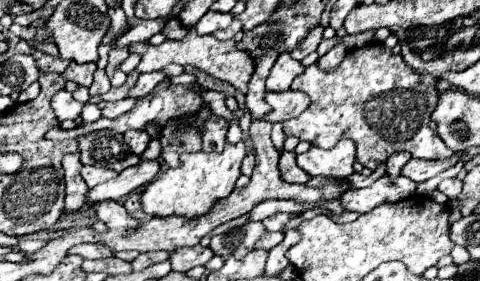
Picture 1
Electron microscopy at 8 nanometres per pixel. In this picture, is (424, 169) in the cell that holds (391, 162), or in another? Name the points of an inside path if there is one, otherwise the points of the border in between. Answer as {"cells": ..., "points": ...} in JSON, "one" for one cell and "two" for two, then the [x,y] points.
{"cells":"two","points":[[400,175],[402,167],[412,158]]}

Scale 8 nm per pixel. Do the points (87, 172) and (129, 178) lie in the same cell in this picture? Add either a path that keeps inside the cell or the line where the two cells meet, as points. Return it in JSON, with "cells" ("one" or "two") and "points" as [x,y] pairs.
{"cells":"two","points":[[89,188],[96,187],[96,185],[101,185],[102,183],[108,182],[110,181],[110,179],[117,177],[119,174]]}

